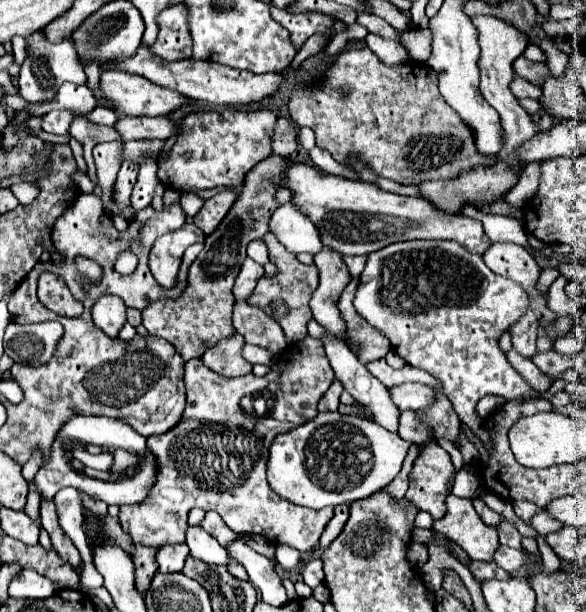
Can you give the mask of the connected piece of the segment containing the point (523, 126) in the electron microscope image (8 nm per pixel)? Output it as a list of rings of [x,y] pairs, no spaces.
[[[472,16],[472,22],[478,30],[478,42],[480,42],[480,58],[478,58],[480,92],[486,98],[486,102],[500,114],[502,128],[504,128],[504,148],[502,150],[514,152],[514,150],[518,150],[518,146],[522,142],[526,142],[528,138],[534,138],[540,132],[540,128],[532,122],[530,114],[526,110],[522,110],[516,96],[510,92],[510,82],[514,78],[512,62],[526,50],[530,40],[524,32],[520,32],[512,24],[508,24],[500,18],[494,18],[494,16]]]

